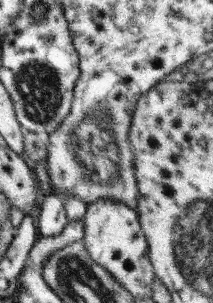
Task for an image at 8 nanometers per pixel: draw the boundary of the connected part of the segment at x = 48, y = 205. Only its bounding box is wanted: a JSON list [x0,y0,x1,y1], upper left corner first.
[36,194,69,236]

